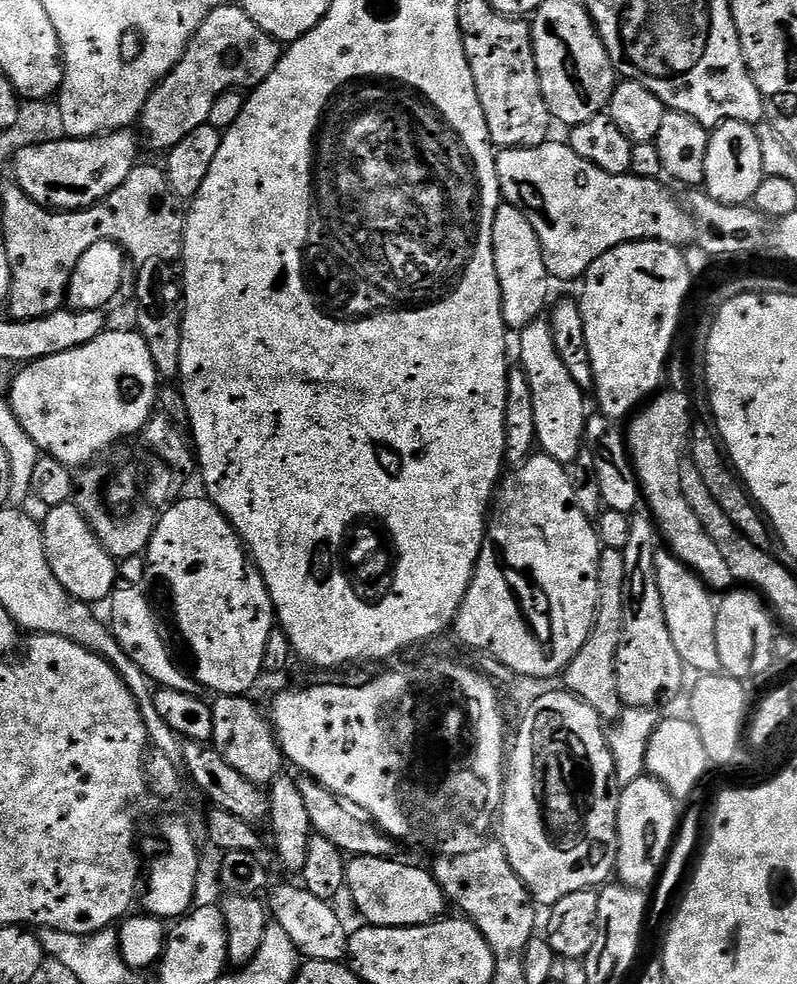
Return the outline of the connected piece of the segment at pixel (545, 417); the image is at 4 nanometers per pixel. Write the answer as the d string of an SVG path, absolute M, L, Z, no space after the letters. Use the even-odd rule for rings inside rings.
M547 319L530 322L530 326L519 329L518 336L518 364L524 369L526 378L530 378L530 394L534 394L534 426L539 451L562 465L575 465L580 449L586 444L586 394L578 382L570 378L562 358L558 358L558 350L552 341L552 326Z

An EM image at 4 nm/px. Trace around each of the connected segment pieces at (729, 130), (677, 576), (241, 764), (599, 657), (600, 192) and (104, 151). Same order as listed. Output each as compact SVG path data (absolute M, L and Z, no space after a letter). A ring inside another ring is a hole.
M727 120L711 129L706 150L706 174L702 185L703 191L710 198L727 204L751 205L764 177L762 142L758 142L758 134L753 125Z
M666 550L657 551L655 572L667 629L685 667L696 670L699 675L719 675L723 668L717 646L716 604L709 596L709 589L691 569Z
M217 695L211 701L212 717L214 718L214 734L211 743L216 753L242 778L250 782L267 786L285 771L286 761L284 752L276 741L275 731L270 723L269 717L260 713L260 708L254 701L248 700L247 695L243 696L222 696Z
M604 548L598 558L598 602L596 603L596 621L592 624L592 629L586 638L586 642L582 646L582 650L578 650L578 654L574 654L574 658L564 667L562 673L562 681L564 680L563 687L582 702L586 702L586 706L590 706L590 710L597 712L601 721L604 722L614 722L620 717L622 711L620 695L618 694L618 682L616 681L616 655L620 649L622 634L624 633L625 582L626 562L624 561L623 552Z
M549 142L537 148L502 148L496 153L496 169L500 183L501 197L513 204L534 226L538 234L546 270L553 281L579 281L588 267L602 254L623 244L633 244L635 240L661 240L664 244L685 246L697 239L696 221L683 203L680 204L663 188L660 180L647 180L631 174L615 176L598 170L594 162L578 158L566 142Z
M121 130L81 140L65 138L45 145L26 146L16 152L10 168L16 171L15 183L35 204L64 214L78 212L104 200L118 190L118 186L129 183L140 156L141 141L138 136L136 141L135 135L135 131Z

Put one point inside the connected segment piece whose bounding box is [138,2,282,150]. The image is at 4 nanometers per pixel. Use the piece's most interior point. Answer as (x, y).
(229, 51)

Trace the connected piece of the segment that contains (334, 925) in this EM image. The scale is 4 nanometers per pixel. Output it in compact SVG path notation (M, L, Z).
M280 884L274 888L267 893L266 907L274 923L286 930L301 957L318 962L343 961L348 954L348 935L342 930L329 901L315 897L303 886L295 888L292 884Z

